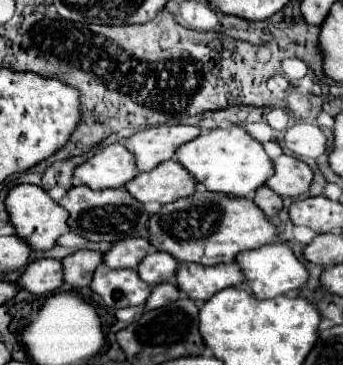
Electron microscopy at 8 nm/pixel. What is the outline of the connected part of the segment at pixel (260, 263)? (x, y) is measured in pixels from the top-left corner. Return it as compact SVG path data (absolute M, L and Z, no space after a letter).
M282 242L266 244L256 250L246 250L246 252L238 254L238 264L246 276L246 286L250 286L252 294L258 298L276 298L280 294L300 290L310 278L304 262L300 262L296 258L296 254Z

